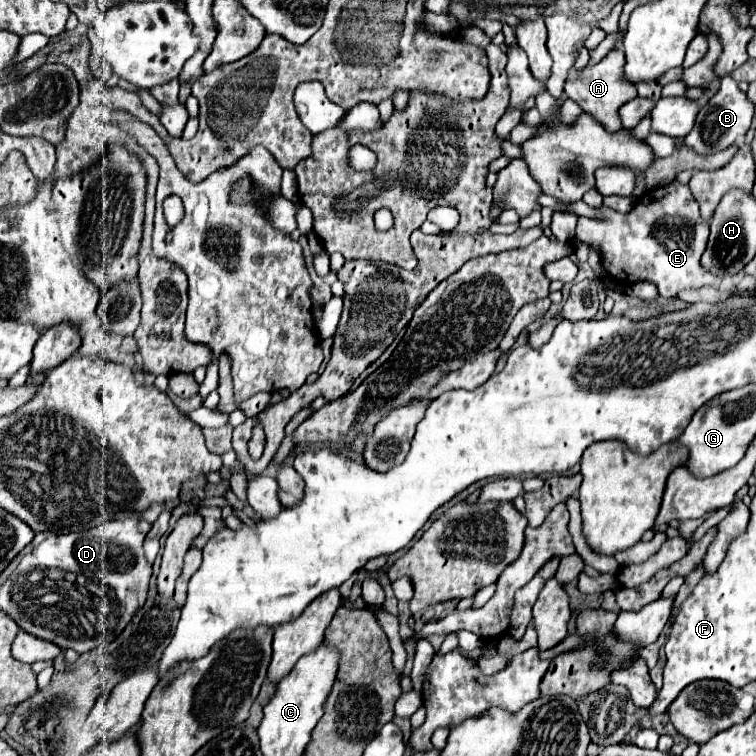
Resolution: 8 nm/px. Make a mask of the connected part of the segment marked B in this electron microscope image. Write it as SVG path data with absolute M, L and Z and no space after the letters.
M725 75L721 77L719 91L707 103L701 105L695 125L691 133L685 137L685 145L703 157L713 155L715 151L727 149L729 145L733 145L739 137L743 137L749 131L753 113L755 113L755 105L747 99L747 93L739 89L739 85L731 79L731 75Z

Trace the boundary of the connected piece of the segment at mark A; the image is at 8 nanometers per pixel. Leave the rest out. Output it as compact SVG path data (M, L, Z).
M611 49L599 63L583 67L579 71L577 79L571 79L565 83L565 95L569 99L573 99L575 103L579 103L579 107L583 111L589 111L593 117L597 117L597 121L601 121L605 125L605 129L609 129L609 131L623 127L617 111L625 101L631 101L637 95L635 85L629 85L629 81L621 81L621 65L625 65L623 51Z

